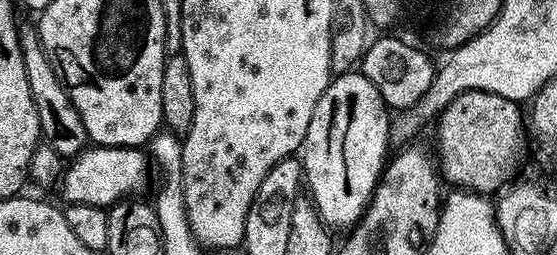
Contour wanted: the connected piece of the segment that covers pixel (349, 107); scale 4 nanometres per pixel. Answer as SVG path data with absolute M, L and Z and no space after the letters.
M344 72L333 77L328 83L326 92L322 92L322 100L314 108L314 116L310 116L310 128L304 137L302 147L303 181L306 183L310 201L320 213L325 226L345 226L351 228L359 222L380 183L380 175L384 173L386 159L390 154L388 144L388 124L390 111L385 106L382 96L378 96L378 88L366 80L362 72Z

